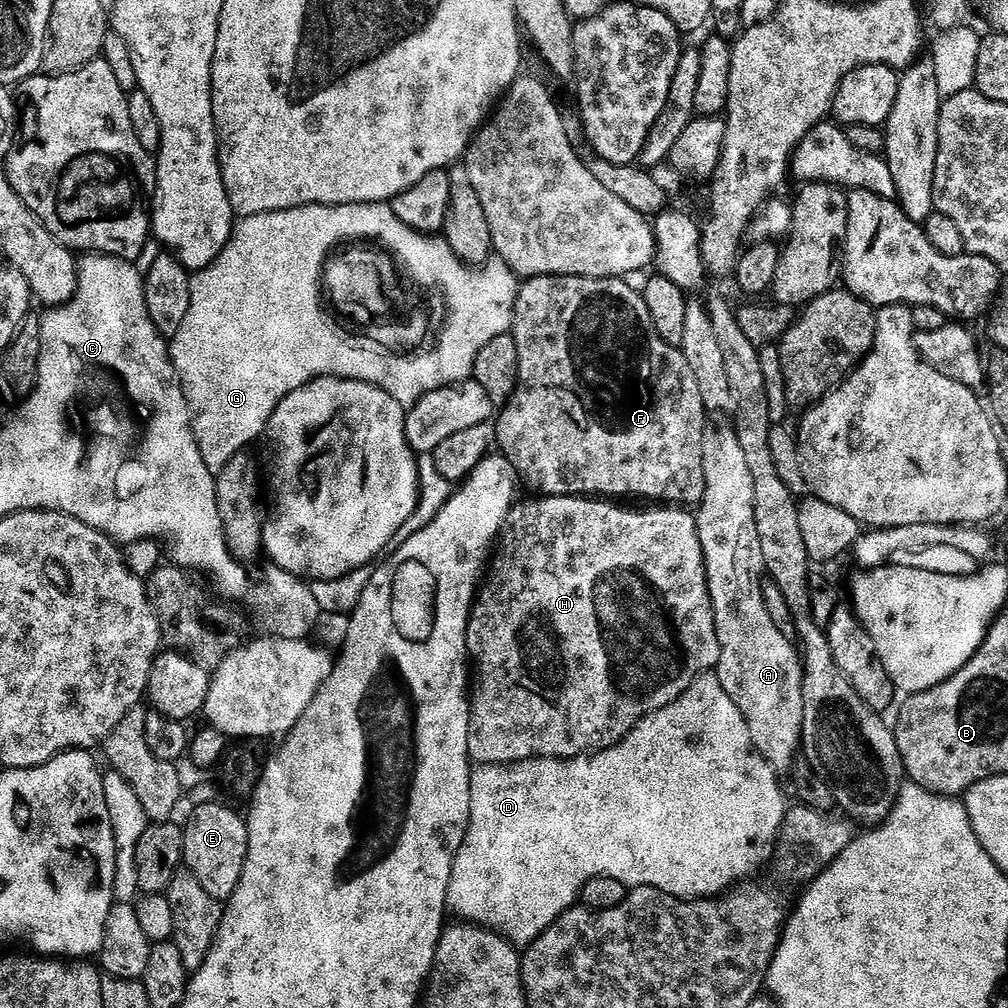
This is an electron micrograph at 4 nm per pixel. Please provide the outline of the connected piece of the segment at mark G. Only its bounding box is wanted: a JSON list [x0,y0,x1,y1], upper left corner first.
[170,202,520,474]

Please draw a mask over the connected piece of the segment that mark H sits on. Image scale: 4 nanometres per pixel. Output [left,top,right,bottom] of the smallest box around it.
[468,495,720,766]

